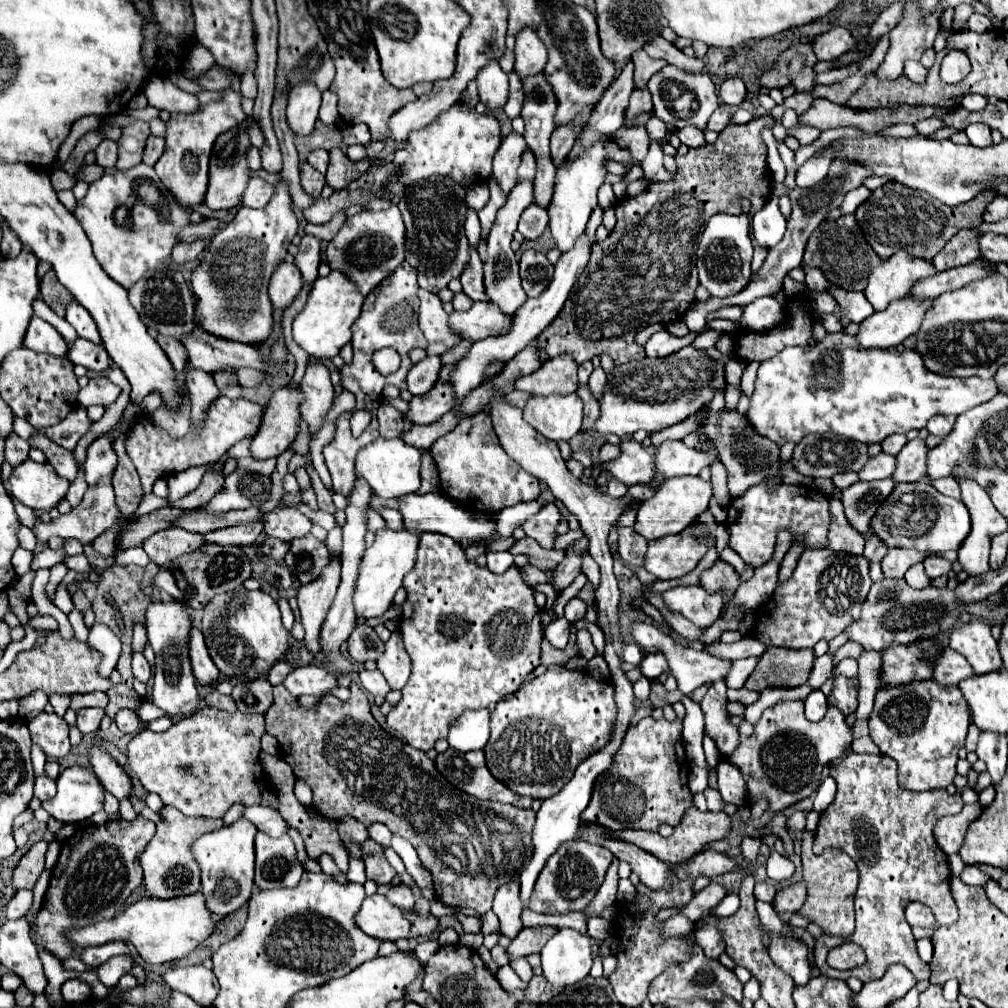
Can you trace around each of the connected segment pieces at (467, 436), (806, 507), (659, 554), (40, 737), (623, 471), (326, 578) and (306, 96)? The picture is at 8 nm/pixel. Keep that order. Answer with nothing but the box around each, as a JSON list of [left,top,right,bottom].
[[431,412,539,514],[729,482,829,568],[645,528,711,580],[27,712,69,758],[607,438,653,486],[297,554,341,654],[287,82,321,136]]

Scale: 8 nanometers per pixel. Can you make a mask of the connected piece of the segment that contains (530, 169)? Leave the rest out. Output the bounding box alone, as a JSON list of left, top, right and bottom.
[517,150,535,182]

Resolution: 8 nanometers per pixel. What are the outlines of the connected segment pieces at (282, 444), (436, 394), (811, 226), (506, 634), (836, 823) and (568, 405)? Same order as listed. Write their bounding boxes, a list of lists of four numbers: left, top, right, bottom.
[[251,386,301,460],[403,366,453,424],[683,162,869,330],[387,532,543,752],[813,752,963,982],[523,392,583,440]]

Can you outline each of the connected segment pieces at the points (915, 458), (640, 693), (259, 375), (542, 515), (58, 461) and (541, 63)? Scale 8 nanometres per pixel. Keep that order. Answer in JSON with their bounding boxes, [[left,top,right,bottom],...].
[[893,438,929,482],[632,676,652,700],[235,368,263,386],[521,504,563,550],[29,430,79,482],[515,26,547,76]]

